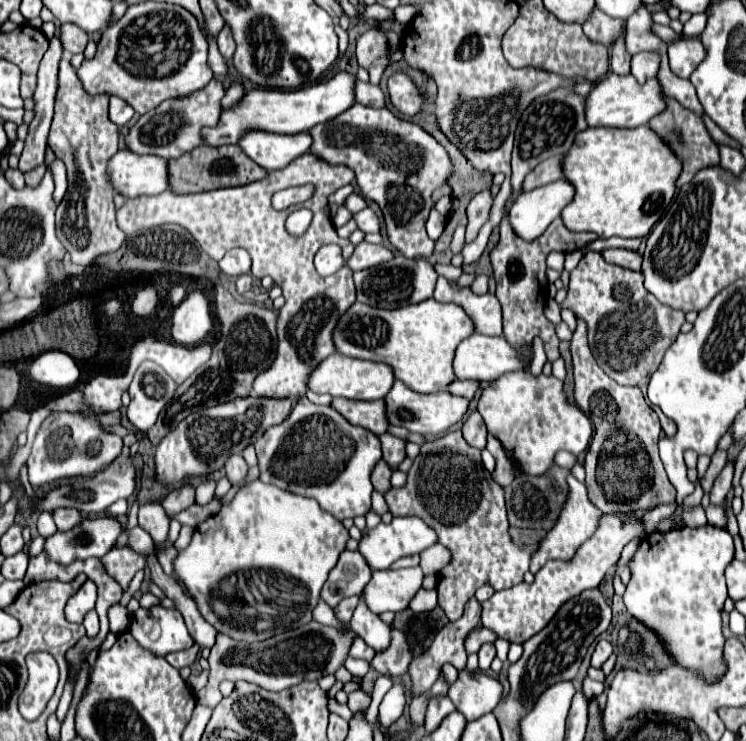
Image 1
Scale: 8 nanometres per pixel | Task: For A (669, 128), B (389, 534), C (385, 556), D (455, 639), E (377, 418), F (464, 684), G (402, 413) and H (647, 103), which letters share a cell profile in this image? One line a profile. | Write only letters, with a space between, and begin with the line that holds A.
A
B C
D
E
F
G
H

